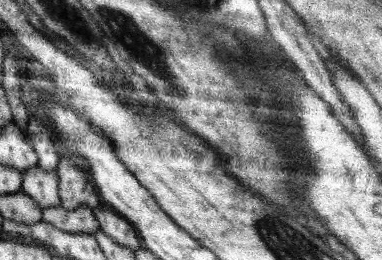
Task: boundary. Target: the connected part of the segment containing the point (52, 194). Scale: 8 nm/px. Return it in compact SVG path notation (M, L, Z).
M39 165L23 172L23 193L35 199L41 210L59 207L58 183L56 171L43 171Z

